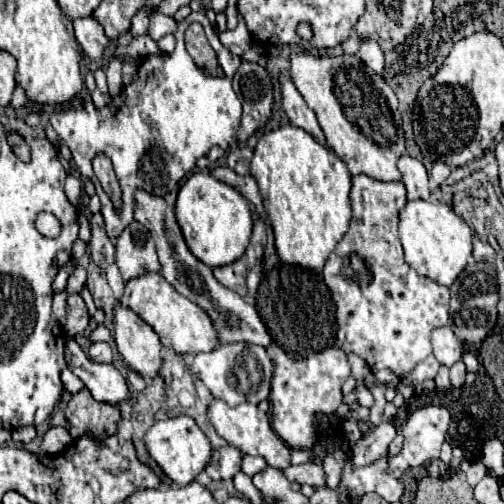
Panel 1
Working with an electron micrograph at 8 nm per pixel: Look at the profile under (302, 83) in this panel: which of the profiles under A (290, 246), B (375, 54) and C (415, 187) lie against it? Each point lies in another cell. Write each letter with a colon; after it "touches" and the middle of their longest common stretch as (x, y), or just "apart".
A: touches (340, 157)
B: touches (367, 65)
C: touches (397, 167)

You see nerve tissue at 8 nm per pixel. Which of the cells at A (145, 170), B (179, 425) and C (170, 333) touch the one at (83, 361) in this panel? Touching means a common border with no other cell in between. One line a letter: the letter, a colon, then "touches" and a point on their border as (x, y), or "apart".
A: apart
B: apart
C: apart

